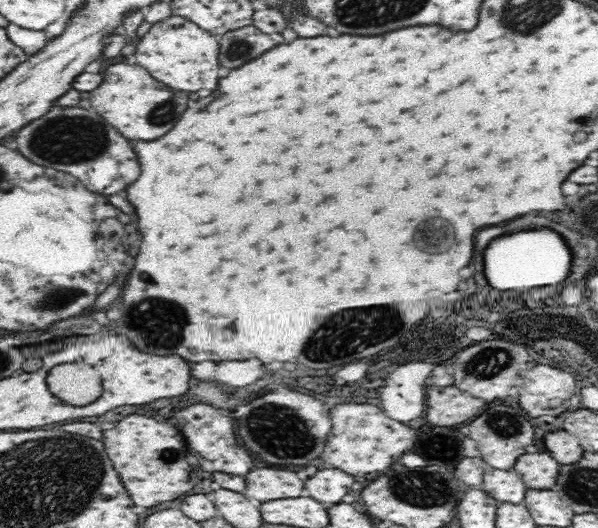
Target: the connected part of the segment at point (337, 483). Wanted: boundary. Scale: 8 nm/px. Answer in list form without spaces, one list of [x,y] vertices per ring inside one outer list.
[[[336,468],[332,470],[320,470],[312,478],[306,480],[306,492],[318,502],[340,502],[344,494],[350,492],[354,484],[354,476],[348,476],[346,472],[340,472]]]

